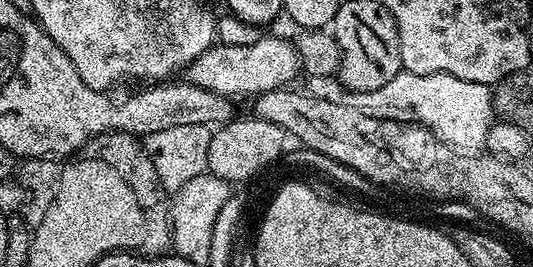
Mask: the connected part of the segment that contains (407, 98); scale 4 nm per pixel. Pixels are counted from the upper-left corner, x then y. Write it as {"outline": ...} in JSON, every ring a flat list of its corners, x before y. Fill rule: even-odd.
{"outline":[[401,70,389,82,386,89,388,95,387,115,394,120,402,120,413,124,422,124,435,132,445,144,457,150,480,150,487,145,488,132,494,123,492,110,492,88,487,84,466,82,466,78,454,78,450,74,414,74]]}

